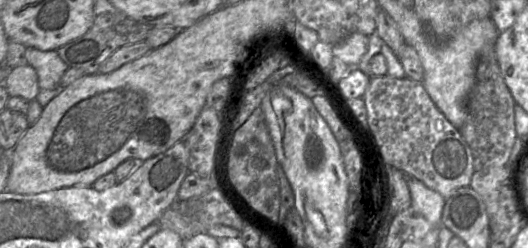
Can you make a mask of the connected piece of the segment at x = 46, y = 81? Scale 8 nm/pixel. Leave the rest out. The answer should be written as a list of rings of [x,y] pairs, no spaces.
[[[28,47],[25,56],[28,64],[37,73],[40,89],[54,90],[60,88],[60,79],[69,66],[59,57],[56,50],[41,51]]]

